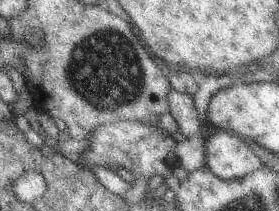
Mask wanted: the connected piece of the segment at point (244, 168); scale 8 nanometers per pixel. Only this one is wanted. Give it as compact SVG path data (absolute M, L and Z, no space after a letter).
M223 130L208 132L205 154L211 172L225 180L239 180L263 167L244 138Z

